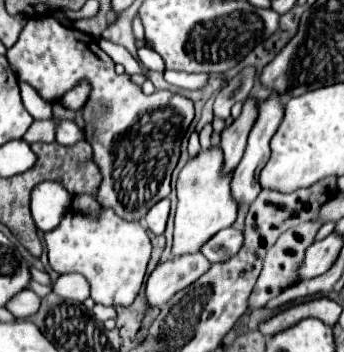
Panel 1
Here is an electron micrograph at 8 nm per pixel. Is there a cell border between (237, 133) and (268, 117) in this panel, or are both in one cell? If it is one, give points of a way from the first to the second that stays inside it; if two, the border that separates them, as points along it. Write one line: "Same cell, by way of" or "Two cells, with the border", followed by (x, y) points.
Two cells, with the border (233, 173), (239, 162), (241, 162), (241, 158), (243, 158), (249, 132), (258, 118), (259, 102)

